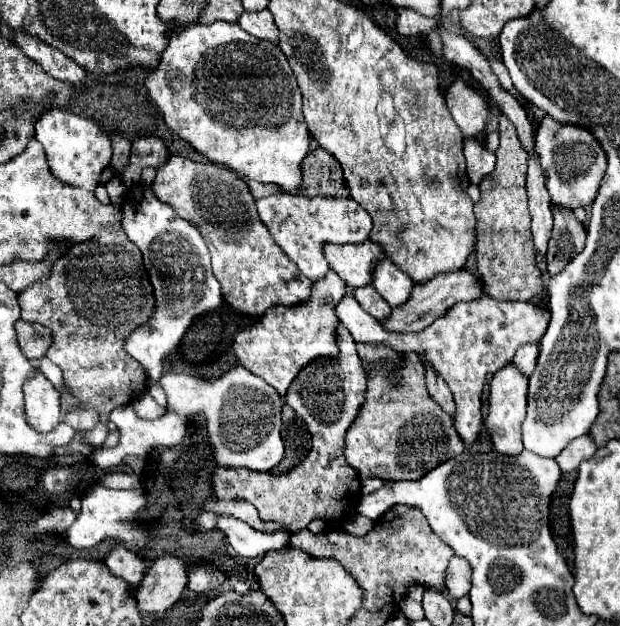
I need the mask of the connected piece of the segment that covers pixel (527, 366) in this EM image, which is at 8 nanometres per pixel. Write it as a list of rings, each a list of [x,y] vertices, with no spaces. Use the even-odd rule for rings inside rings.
[[[522,345],[516,355],[514,355],[514,365],[526,375],[530,377],[534,367],[536,367],[536,357],[538,357],[538,345]]]

